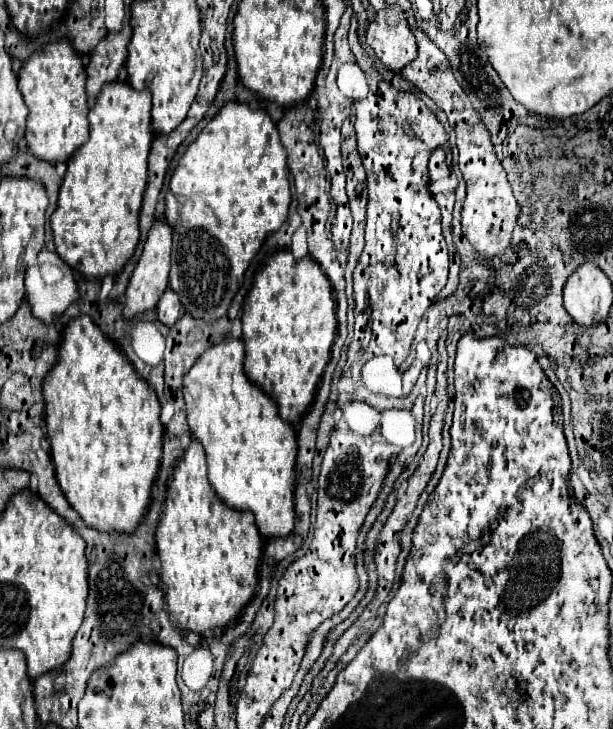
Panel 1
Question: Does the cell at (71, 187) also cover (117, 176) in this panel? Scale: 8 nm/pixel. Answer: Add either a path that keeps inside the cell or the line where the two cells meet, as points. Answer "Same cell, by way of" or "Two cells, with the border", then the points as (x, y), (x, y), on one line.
Same cell, by way of (90, 188)

